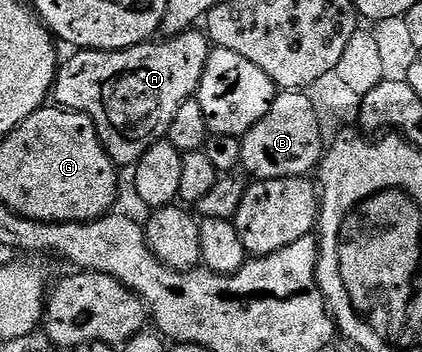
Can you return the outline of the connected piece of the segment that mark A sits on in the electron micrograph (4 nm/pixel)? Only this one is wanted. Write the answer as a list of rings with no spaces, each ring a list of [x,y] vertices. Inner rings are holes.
[[[196,28],[185,30],[164,40],[168,42],[149,40],[125,50],[77,49],[73,53],[76,55],[65,62],[63,59],[57,69],[55,105],[90,116],[100,142],[115,156],[117,167],[135,167],[137,155],[167,139],[178,108],[193,101],[199,91],[210,39],[207,33],[198,31]]]

